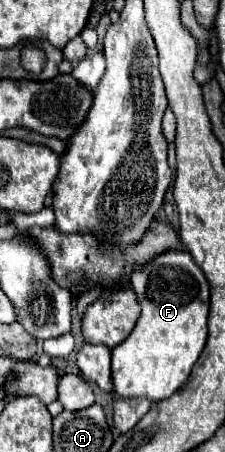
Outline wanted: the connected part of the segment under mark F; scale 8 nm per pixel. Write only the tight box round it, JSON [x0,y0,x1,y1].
[113,252,209,402]

